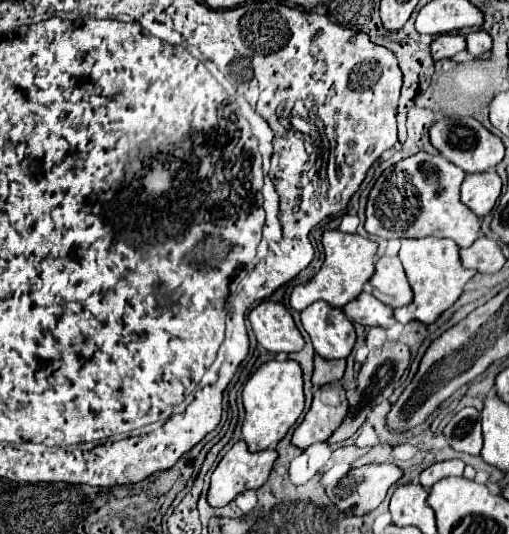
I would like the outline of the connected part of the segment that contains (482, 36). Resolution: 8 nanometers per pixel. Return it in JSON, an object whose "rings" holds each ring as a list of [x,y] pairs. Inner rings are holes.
{"rings":[[[478,30],[478,32],[470,32],[466,36],[466,42],[468,42],[468,52],[472,56],[480,56],[484,52],[488,52],[492,48],[492,36],[484,30]]]}

